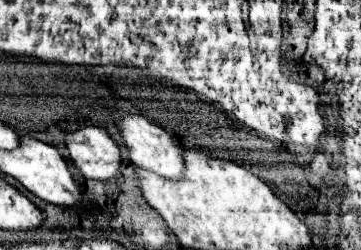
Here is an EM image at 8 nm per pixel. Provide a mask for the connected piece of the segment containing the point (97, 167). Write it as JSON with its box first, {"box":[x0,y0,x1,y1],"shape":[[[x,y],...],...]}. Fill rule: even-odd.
{"box":[65,127,121,179],"shape":[[[83,127],[65,137],[69,159],[85,179],[111,179],[119,173],[121,151],[103,127]]]}

